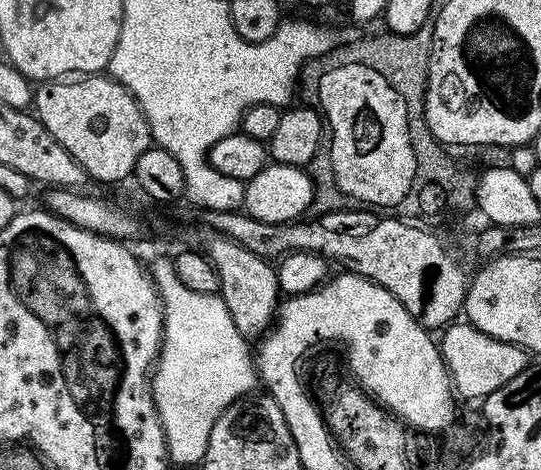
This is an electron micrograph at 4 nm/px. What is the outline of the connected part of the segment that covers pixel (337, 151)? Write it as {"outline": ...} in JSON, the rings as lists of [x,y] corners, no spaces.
{"outline":[[[347,63],[339,68],[332,68],[332,70],[325,72],[317,84],[316,93],[318,93],[319,102],[317,105],[328,131],[328,149],[331,152],[335,191],[340,192],[343,187],[350,187],[351,196],[362,201],[359,203],[378,210],[381,210],[380,208],[390,208],[398,205],[402,200],[405,201],[408,198],[410,186],[414,180],[414,171],[417,162],[412,156],[412,142],[408,135],[407,106],[404,104],[404,98],[402,98],[398,89],[393,86],[390,79],[386,77],[386,74],[379,71],[378,68],[369,67],[367,63]]]}

